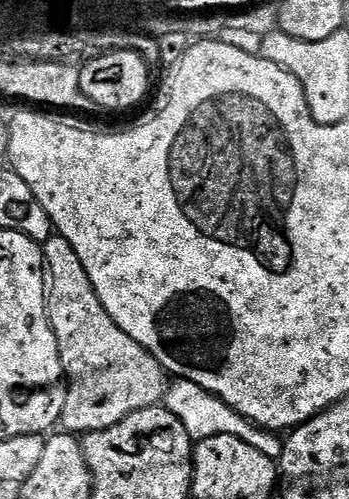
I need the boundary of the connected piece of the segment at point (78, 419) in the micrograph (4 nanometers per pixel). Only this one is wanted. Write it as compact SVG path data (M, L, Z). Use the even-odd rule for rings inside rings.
M63 235L51 236L47 243L41 244L41 249L48 268L46 308L56 333L68 388L59 424L65 432L77 435L106 431L132 412L161 404L167 393L168 375L152 353L132 341L112 321L84 269L80 252L72 249Z

